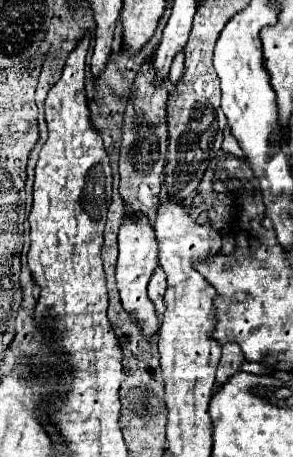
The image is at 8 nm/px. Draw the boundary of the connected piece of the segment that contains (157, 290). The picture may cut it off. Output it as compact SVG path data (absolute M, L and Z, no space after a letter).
M158 267L158 269L154 271L150 283L148 283L148 297L150 297L150 301L154 303L158 315L162 315L164 309L166 309L166 307L164 307L164 293L166 293L166 275L164 275L164 271Z

